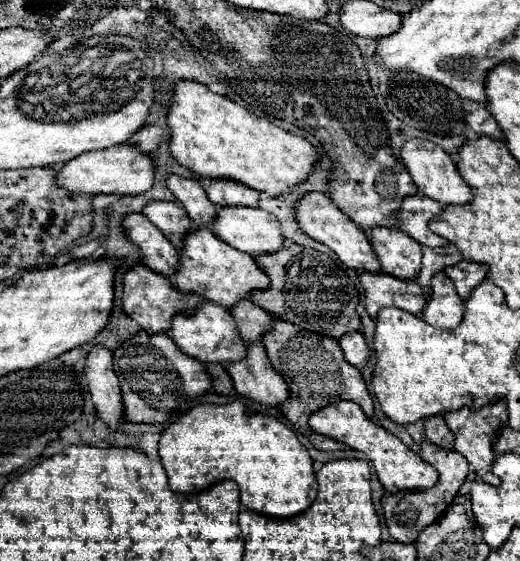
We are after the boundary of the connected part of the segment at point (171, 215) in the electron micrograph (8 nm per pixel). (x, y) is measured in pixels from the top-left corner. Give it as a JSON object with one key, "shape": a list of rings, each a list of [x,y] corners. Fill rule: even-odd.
{"shape":[[[150,201],[142,213],[172,241],[174,247],[180,247],[184,235],[192,229],[188,213],[174,201]]]}

